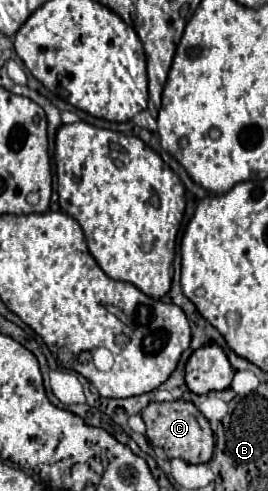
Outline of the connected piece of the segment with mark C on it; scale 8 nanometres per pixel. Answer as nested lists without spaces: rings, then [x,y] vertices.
[[[173,400],[173,402],[151,402],[141,412],[147,432],[145,436],[153,446],[163,448],[167,458],[181,458],[189,464],[205,464],[211,460],[213,454],[213,430],[207,422],[207,418],[197,410],[193,402],[185,400]]]

